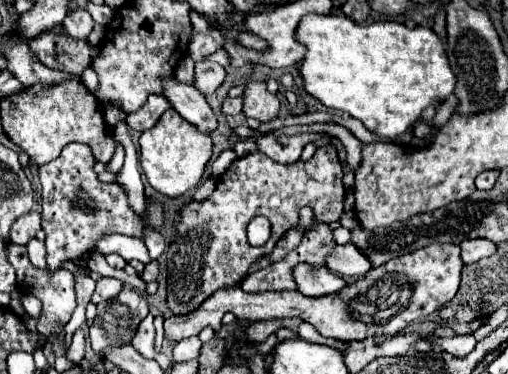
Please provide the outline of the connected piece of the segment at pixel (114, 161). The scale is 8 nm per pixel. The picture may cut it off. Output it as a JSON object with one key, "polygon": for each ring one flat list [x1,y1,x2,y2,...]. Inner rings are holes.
{"polygon":[[116,141,116,151,114,151,114,157,110,159,108,171,118,173,118,171,122,169,122,165,124,165,124,147,122,147,122,143,118,143,118,141]]}

